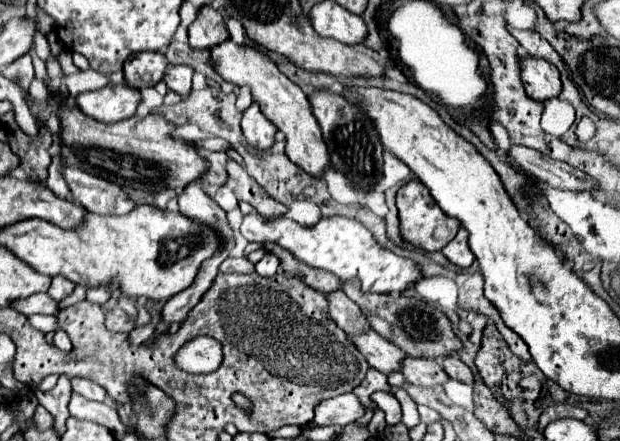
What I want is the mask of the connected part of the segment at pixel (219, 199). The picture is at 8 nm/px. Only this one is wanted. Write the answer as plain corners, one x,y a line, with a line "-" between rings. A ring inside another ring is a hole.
223,184
223,186
217,188
217,194
213,196
213,200
215,200
215,202
217,202
225,212
229,212
231,208
235,208
235,206
239,204
239,200
235,198
233,190
231,190
227,184

